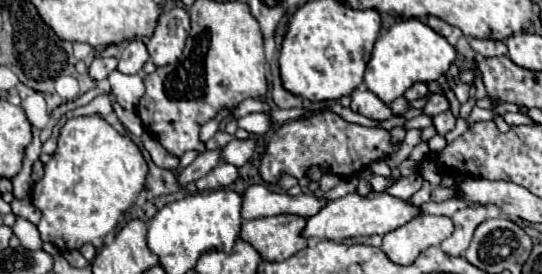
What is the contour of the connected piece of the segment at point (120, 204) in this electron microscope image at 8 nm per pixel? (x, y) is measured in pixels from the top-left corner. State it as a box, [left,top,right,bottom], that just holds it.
[32,115,148,253]

